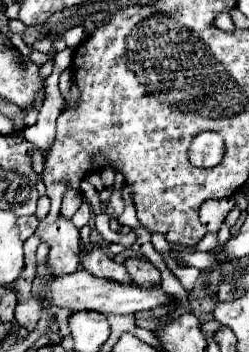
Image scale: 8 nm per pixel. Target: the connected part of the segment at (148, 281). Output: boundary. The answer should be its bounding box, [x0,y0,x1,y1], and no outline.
[123,259,161,287]

